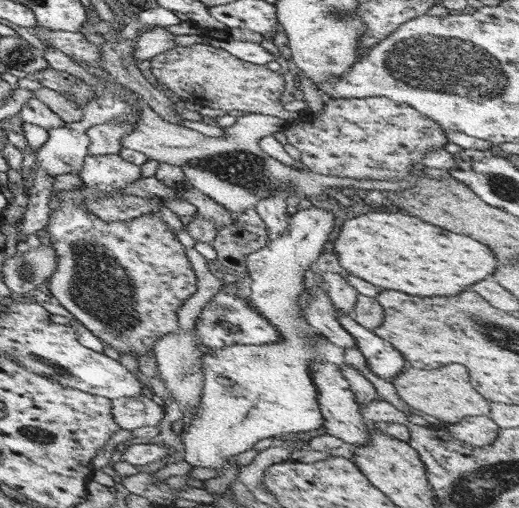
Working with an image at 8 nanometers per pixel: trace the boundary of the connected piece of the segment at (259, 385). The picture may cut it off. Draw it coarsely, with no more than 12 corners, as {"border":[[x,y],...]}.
{"border":[[297,209],[245,257],[280,338],[202,356],[183,460],[220,474],[258,440],[322,426],[308,366],[343,349],[298,296],[334,215]]}

